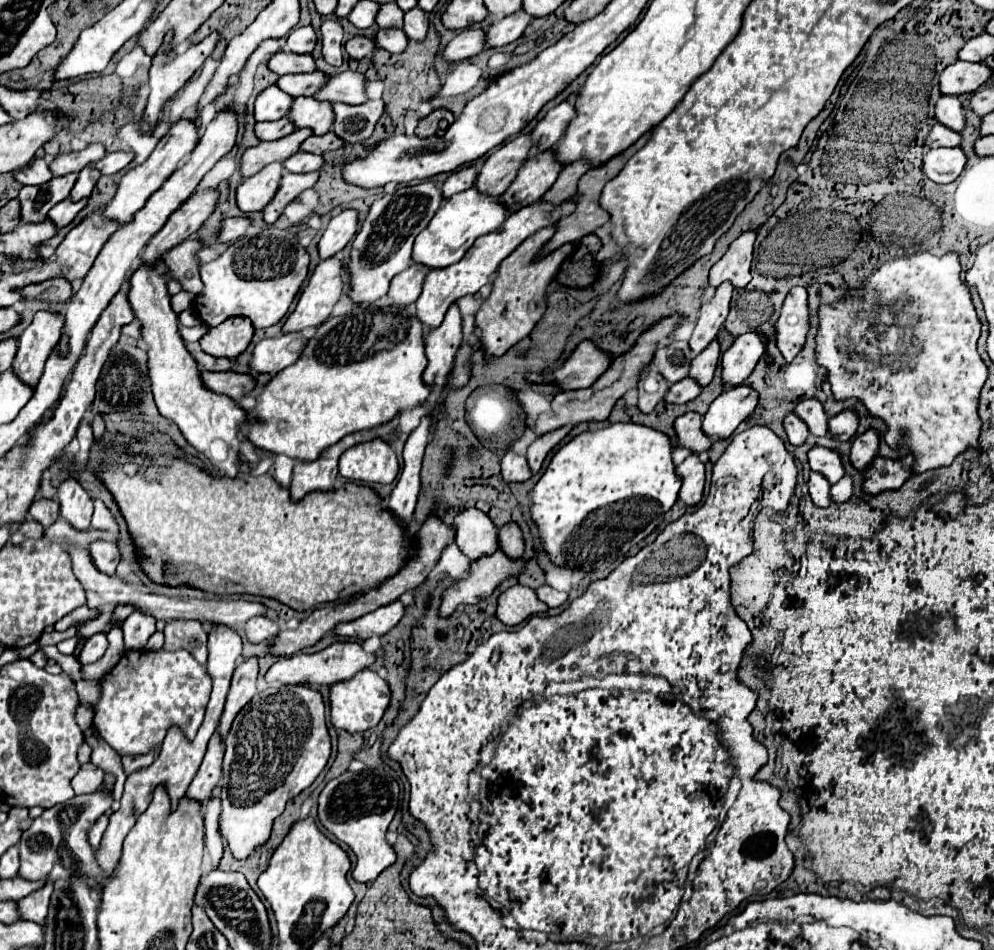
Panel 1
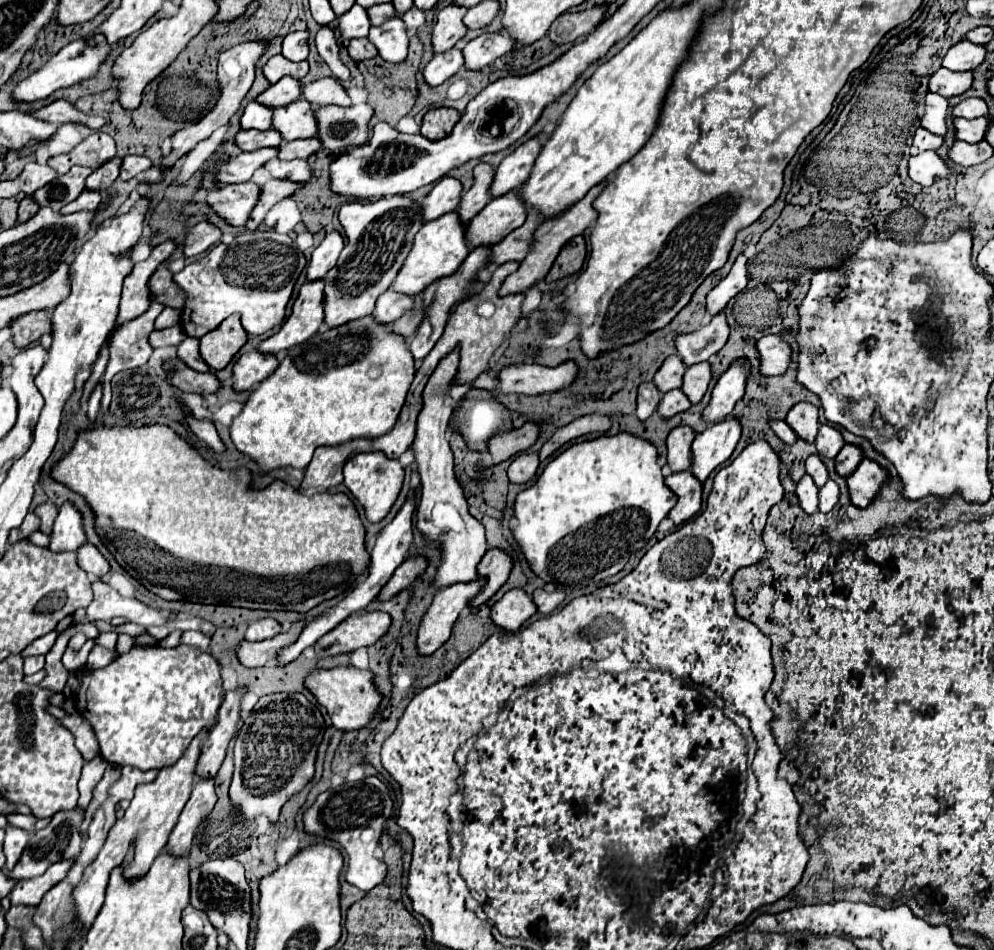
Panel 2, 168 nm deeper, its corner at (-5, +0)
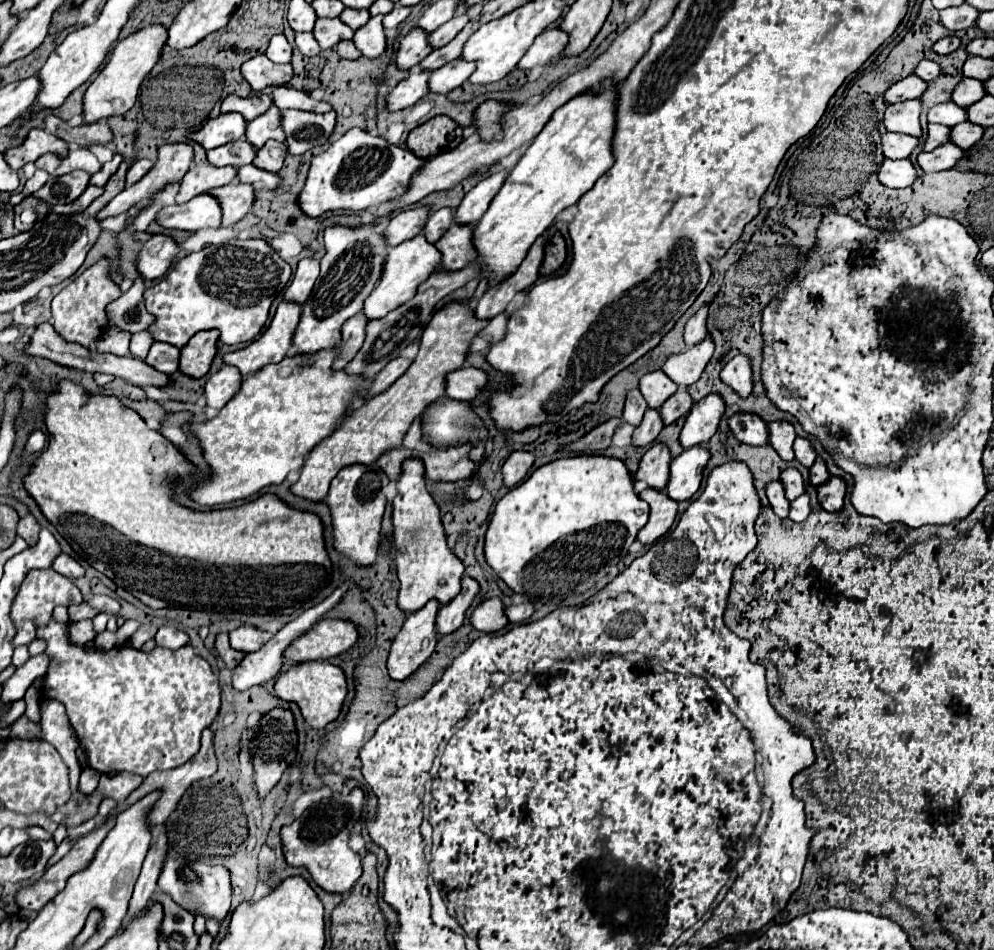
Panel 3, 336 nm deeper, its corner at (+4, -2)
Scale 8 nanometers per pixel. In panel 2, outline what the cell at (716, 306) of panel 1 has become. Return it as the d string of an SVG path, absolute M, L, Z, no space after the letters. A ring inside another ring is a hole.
M724 312L712 318L706 328L700 328L692 334L682 334L676 338L676 354L682 358L684 366L690 368L694 364L710 360L710 356L718 354L728 340L730 326L726 322Z

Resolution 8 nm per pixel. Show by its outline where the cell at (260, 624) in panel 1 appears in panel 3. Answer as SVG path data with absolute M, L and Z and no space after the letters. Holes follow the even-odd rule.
M241 626L233 632L229 632L229 640L231 640L231 646L235 650L243 650L243 652L255 652L259 650L273 634L271 632L265 632L265 630L259 630L255 626Z

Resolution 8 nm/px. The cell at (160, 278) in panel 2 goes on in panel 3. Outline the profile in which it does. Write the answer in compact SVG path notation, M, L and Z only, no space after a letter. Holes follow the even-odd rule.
M137 278L133 286L121 294L113 304L109 304L111 326L119 326L131 334L149 328L153 324L153 316L149 316L143 300L143 292L147 290L147 282Z

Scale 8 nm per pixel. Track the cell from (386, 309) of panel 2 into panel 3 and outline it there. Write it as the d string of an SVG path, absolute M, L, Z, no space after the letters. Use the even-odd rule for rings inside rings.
M357 314L345 322L345 326L341 328L341 334L343 334L341 354L337 356L333 368L345 368L347 362L355 356L355 352L361 348L363 340L365 340L367 324L369 324L369 320L365 320L365 316L361 316L361 314Z

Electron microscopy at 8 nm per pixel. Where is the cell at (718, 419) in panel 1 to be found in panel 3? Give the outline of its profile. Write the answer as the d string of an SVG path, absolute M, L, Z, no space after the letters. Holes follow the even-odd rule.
M697 444L693 448L683 450L671 462L671 478L667 484L667 494L677 502L689 500L701 486L707 462L709 462L707 446Z

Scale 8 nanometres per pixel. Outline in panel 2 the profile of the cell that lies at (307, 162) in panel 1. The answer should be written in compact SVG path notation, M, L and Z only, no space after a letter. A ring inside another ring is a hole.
M270 160L264 164L264 168L270 172L272 178L278 180L294 180L294 182L306 182L310 178L310 168L306 160Z

